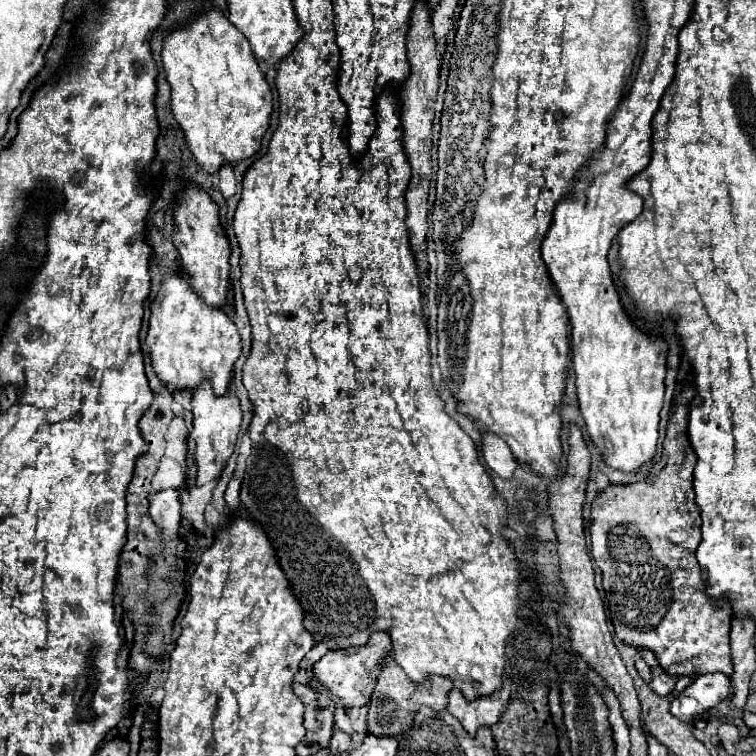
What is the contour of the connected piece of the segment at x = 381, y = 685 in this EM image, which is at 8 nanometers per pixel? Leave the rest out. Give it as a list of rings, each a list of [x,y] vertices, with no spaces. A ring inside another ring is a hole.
[[[389,659],[385,665],[385,673],[377,679],[377,687],[373,691],[371,703],[369,703],[369,713],[367,713],[367,731],[375,737],[395,737],[401,731],[409,729],[413,725],[413,719],[417,711],[425,705],[429,705],[435,711],[447,709],[449,703],[449,691],[451,691],[451,681],[445,677],[431,677],[427,685],[413,685],[405,671]]]

